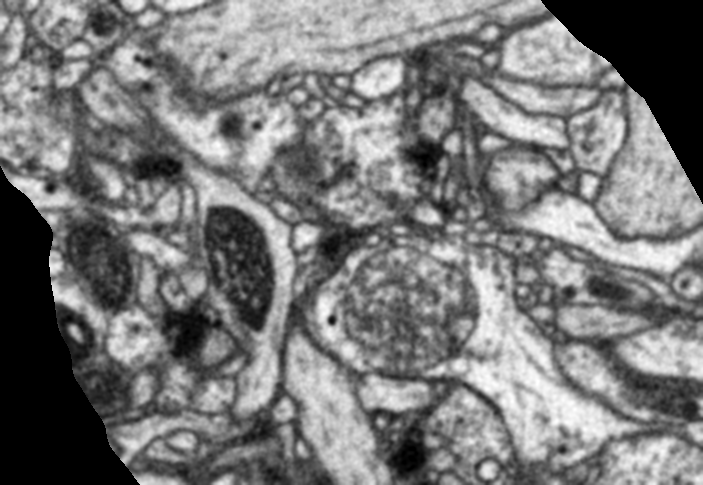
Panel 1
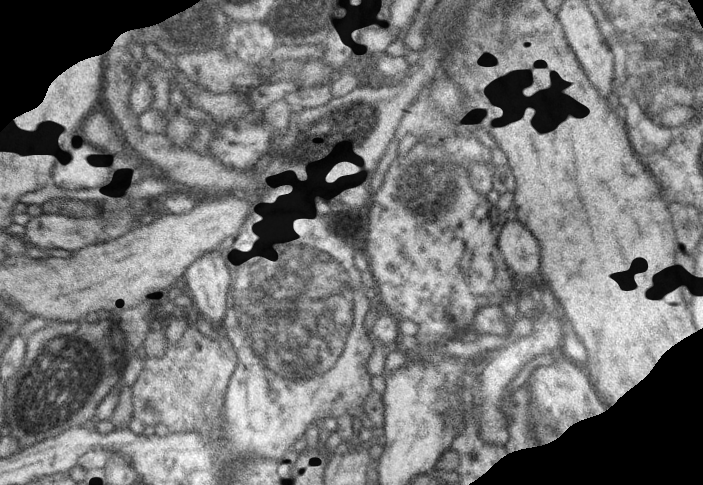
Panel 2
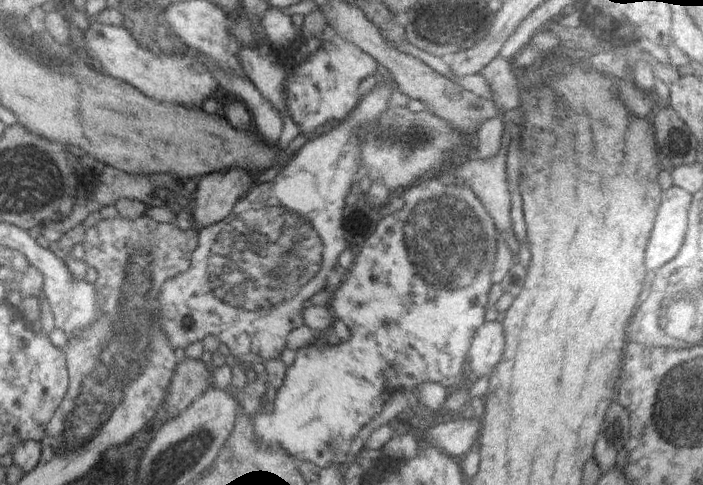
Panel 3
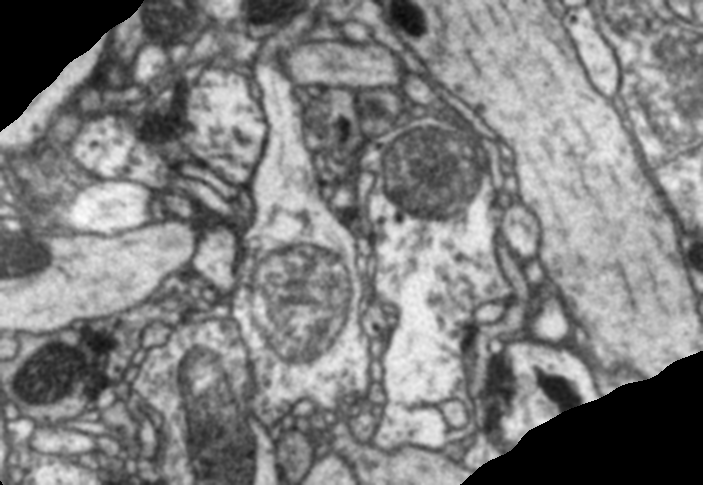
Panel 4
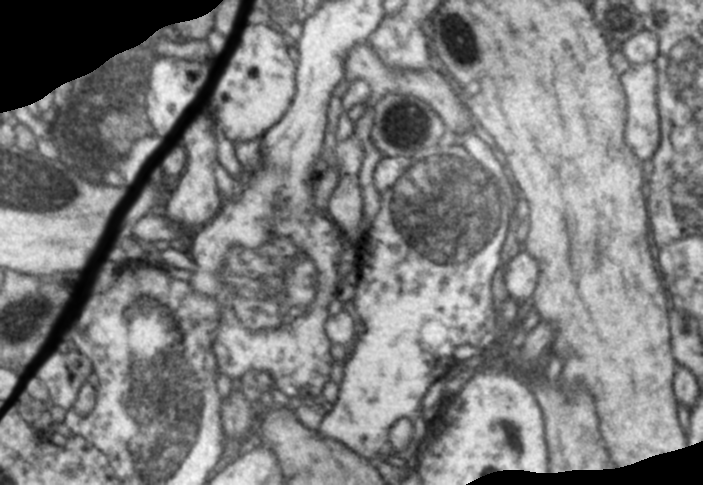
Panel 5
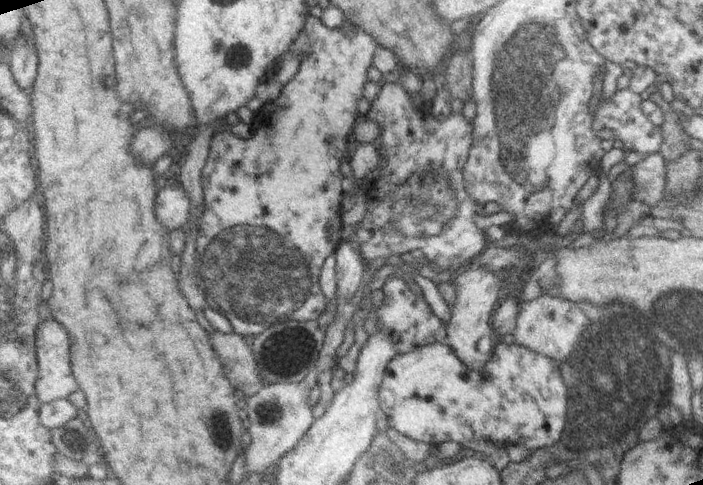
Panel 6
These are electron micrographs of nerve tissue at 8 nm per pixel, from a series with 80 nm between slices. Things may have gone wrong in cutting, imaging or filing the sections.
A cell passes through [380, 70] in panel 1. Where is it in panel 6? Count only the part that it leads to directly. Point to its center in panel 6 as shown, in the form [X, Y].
[171, 206]

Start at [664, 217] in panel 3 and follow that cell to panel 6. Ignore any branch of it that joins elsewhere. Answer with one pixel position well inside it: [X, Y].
[55, 382]

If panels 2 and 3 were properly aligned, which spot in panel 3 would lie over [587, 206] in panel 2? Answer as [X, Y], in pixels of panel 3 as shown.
[555, 353]

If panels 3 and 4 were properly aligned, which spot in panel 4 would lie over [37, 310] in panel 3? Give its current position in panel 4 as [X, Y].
[130, 473]

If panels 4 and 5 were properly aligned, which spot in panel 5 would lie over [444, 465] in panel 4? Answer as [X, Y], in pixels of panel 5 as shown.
[373, 482]

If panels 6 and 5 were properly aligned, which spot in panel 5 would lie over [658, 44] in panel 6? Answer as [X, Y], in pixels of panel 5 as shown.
[38, 465]

